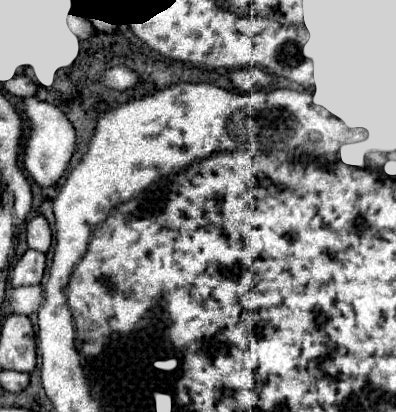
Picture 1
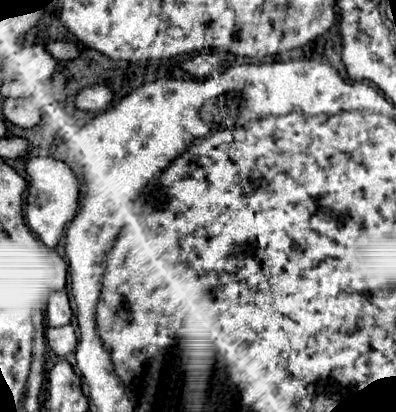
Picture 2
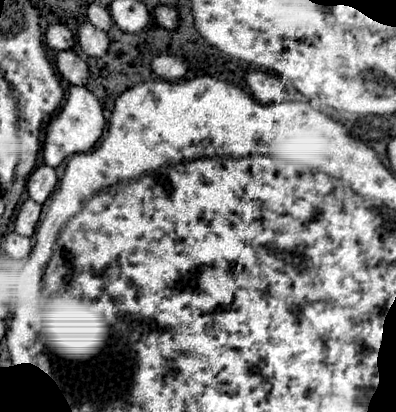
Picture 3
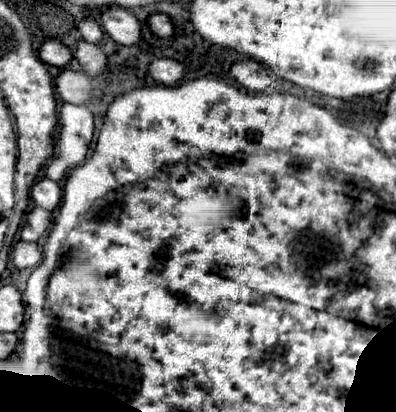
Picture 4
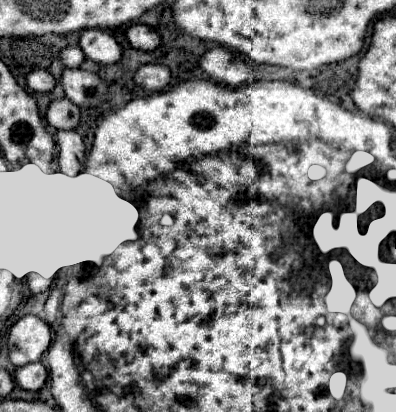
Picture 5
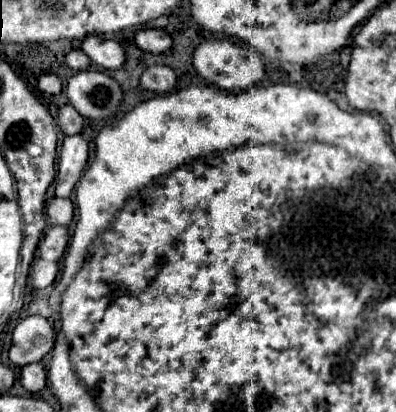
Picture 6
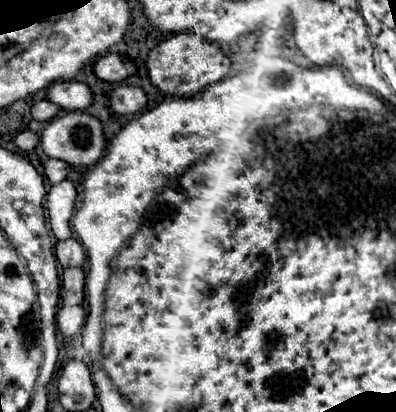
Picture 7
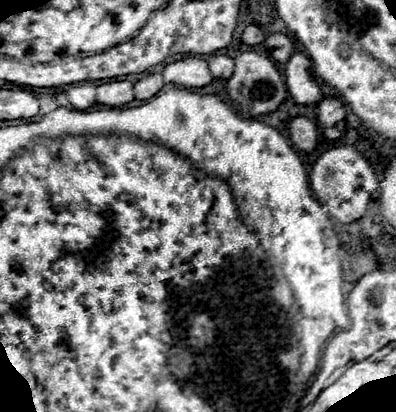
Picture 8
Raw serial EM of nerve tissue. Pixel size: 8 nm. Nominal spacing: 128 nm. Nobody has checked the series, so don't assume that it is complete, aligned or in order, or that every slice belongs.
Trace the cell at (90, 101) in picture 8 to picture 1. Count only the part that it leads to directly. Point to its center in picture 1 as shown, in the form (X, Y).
(25, 301)

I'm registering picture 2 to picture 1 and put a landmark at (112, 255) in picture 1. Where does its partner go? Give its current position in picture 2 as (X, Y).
(132, 281)

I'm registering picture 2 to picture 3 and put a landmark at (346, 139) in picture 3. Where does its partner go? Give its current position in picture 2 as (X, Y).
(290, 71)

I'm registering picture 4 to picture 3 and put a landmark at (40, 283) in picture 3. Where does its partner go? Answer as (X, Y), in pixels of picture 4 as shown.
(46, 294)

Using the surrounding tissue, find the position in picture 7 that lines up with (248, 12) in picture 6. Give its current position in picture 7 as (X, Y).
(187, 12)

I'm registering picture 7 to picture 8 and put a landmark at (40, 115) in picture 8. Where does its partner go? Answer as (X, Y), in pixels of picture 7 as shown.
(88, 359)

